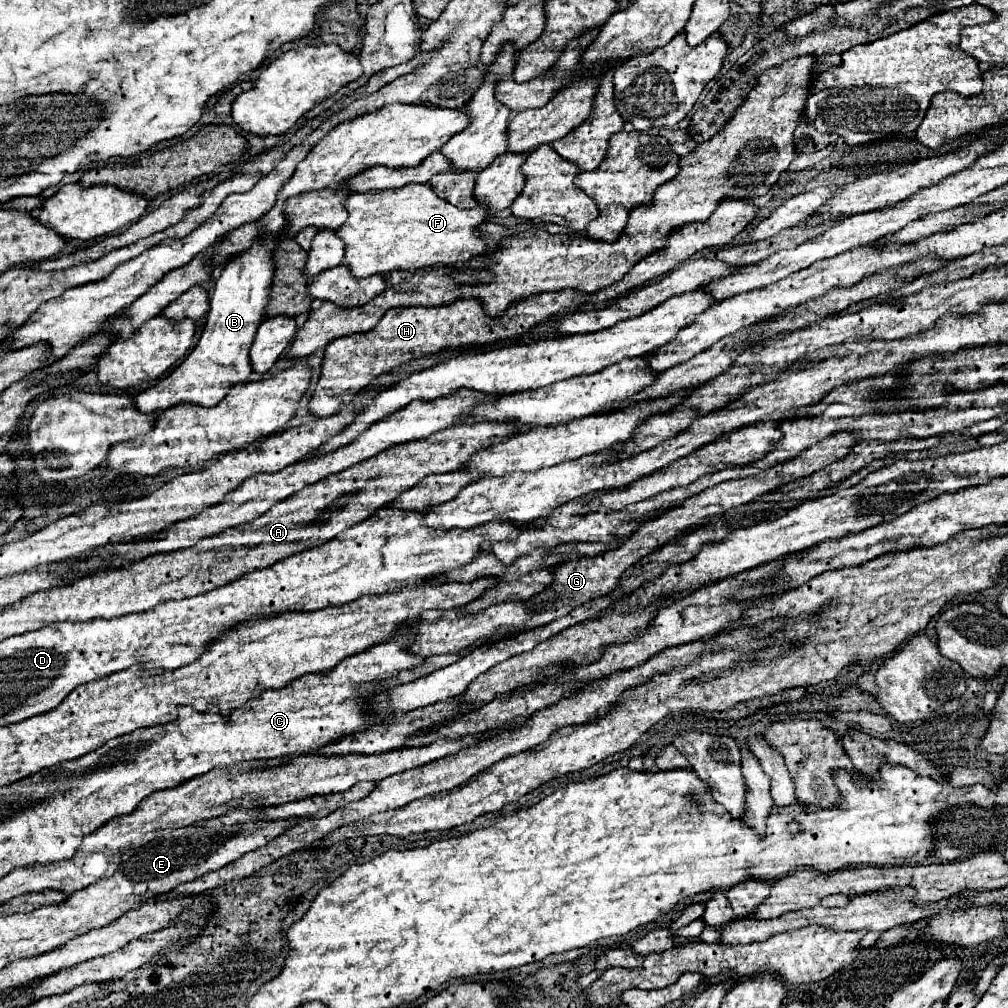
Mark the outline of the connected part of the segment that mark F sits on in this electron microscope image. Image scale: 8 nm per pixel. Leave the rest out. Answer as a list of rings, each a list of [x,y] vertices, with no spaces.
[[[409,183],[399,189],[377,193],[349,193],[345,209],[349,217],[341,229],[337,229],[337,235],[345,243],[343,263],[353,277],[363,279],[391,271],[415,271],[427,265],[447,265],[485,255],[485,239],[475,231],[487,217],[487,207],[457,209],[439,199],[429,185]]]

